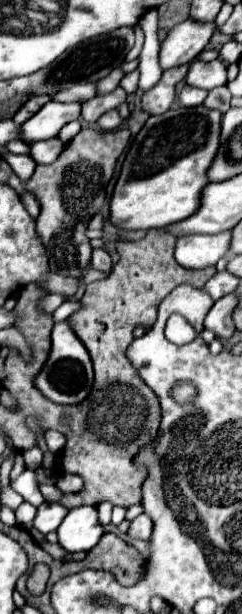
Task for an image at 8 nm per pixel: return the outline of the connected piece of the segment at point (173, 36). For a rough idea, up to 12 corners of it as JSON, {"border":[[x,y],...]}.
{"border":[[180,22],[160,46],[166,70],[190,64],[216,22]]}

